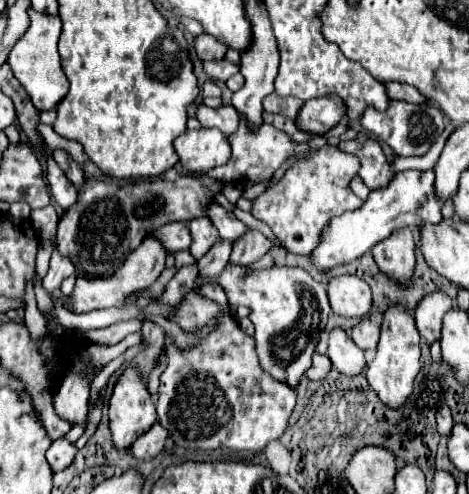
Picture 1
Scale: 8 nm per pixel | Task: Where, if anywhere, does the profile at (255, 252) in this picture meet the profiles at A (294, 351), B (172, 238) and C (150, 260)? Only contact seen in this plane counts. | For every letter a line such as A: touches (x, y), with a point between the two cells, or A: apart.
A: touches (238, 264)
B: apart
C: apart

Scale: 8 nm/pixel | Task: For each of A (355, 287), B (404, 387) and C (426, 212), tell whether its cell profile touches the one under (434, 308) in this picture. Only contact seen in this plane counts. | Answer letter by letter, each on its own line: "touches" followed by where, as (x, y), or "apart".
A: apart
B: touches (416, 327)
C: apart

